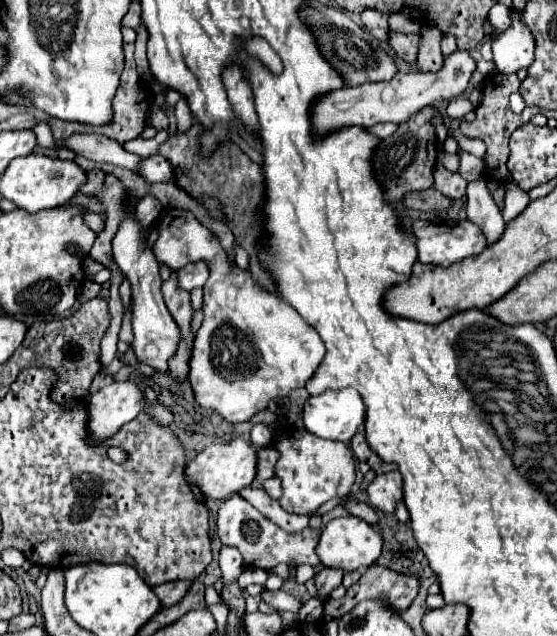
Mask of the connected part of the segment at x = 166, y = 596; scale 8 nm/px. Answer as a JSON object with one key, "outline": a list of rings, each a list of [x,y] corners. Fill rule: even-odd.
{"outline":[[[167,582],[167,584],[153,586],[153,592],[161,600],[161,606],[167,608],[167,606],[177,604],[185,596],[185,590],[189,590],[189,586],[191,582]]]}

